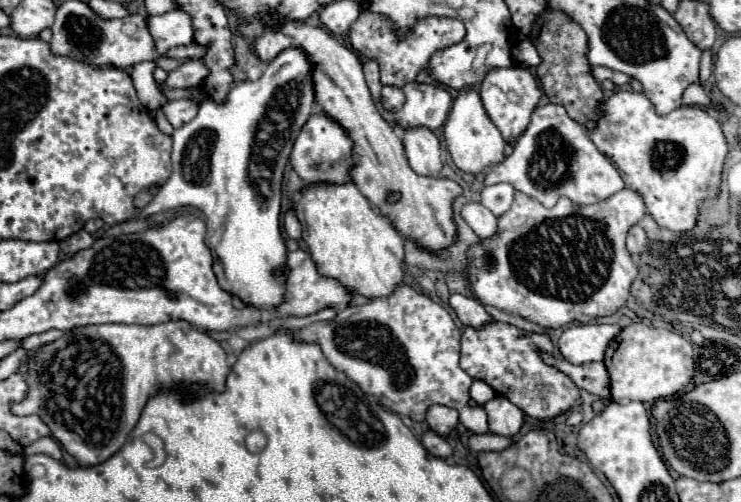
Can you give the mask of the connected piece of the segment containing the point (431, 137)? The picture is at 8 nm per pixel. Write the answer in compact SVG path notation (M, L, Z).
M421 127L413 131L403 131L405 153L411 169L423 177L435 177L443 169L441 145L433 131Z

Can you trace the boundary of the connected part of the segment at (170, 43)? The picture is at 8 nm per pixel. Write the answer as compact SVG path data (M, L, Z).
M169 11L165 15L147 17L149 31L153 31L153 39L157 43L157 53L163 55L169 47L179 47L193 41L193 21L185 11Z

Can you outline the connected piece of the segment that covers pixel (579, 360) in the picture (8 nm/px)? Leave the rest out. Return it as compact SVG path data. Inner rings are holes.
M573 325L563 331L557 345L561 355L573 365L603 361L609 341L619 331L619 325Z

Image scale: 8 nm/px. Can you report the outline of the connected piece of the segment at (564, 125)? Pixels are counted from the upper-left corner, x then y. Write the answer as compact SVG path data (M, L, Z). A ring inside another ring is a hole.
M553 103L533 111L529 129L517 141L513 153L489 169L485 185L495 183L509 183L545 207L553 207L559 197L569 197L577 205L591 205L625 187L619 171L597 151L589 133L567 115L565 107Z

